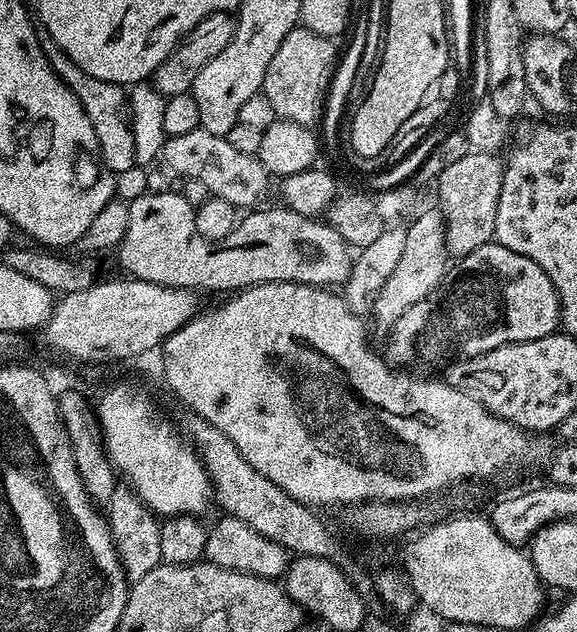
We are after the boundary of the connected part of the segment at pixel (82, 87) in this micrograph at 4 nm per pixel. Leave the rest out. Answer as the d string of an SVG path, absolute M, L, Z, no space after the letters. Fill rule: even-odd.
M33 20L33 29L47 62L55 70L57 77L73 91L75 98L79 98L83 110L87 110L87 118L91 118L91 127L95 129L95 138L99 142L97 152L101 155L102 165L114 174L131 169L136 165L135 139L127 119L126 89L115 82L103 82L103 78L91 78L87 70L79 70L79 66L75 66L75 62L71 62L71 58L67 58L65 51L51 38L51 33L41 20Z

